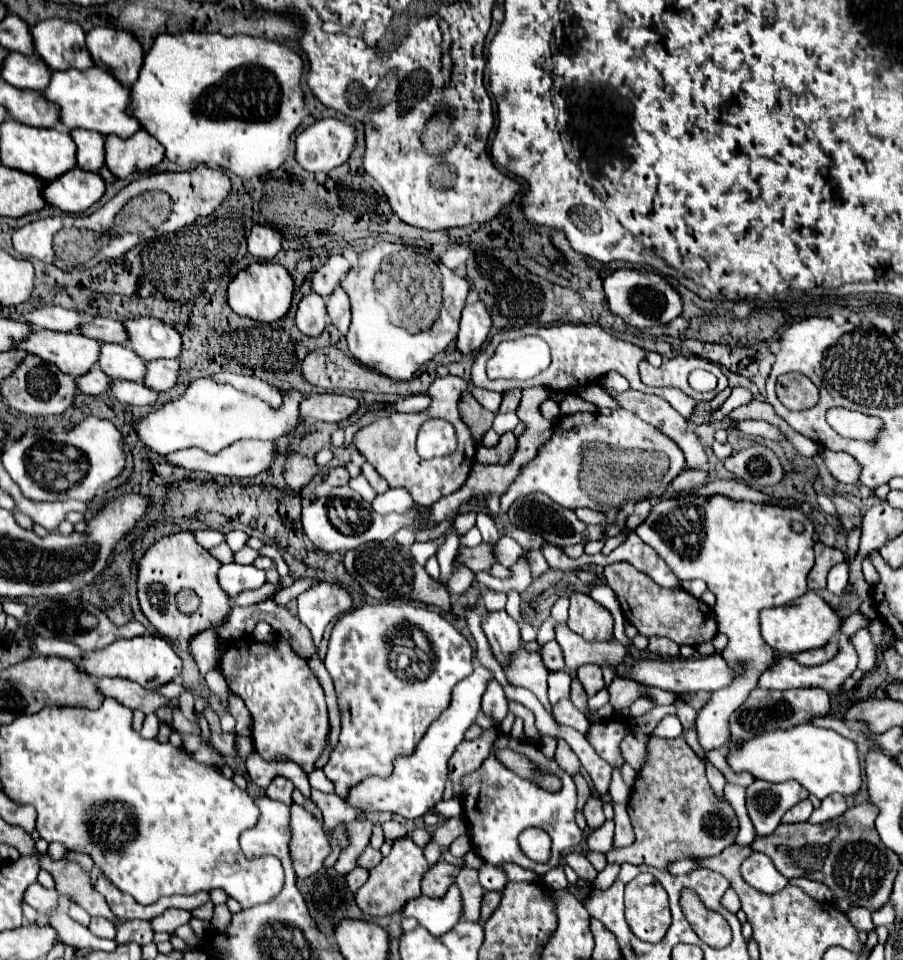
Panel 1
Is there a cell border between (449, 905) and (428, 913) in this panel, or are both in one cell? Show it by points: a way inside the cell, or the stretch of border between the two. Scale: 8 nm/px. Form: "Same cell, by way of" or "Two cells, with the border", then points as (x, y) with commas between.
Same cell, by way of (439, 913)

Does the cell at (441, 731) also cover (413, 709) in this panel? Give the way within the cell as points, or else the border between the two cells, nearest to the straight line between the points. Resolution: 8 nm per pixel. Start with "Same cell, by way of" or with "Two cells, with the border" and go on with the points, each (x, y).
Two cells, with the border (393, 763), (400, 754), (413, 752), (416, 744), (422, 739), (428, 728), (437, 719), (440, 719), (440, 716), (448, 709), (456, 684), (464, 680)

